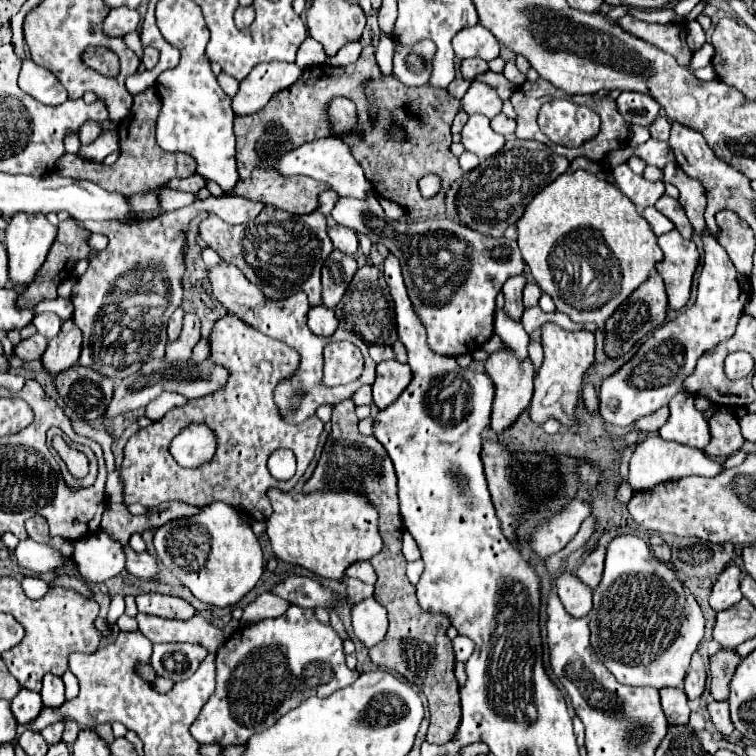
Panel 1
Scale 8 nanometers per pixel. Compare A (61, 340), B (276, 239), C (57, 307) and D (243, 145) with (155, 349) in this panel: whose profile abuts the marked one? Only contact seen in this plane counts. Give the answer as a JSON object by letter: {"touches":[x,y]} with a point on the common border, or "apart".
{"A":{"touches":[81,338]},"B":{"touches":[235,224]},"C":{"touches":[72,306]},"D":{"touches":[245,198]}}

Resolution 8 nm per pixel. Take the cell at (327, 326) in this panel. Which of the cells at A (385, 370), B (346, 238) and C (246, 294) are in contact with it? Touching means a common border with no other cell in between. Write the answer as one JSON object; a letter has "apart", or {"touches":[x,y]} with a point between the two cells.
{"A":"apart","B":"apart","C":{"touches":[310,329]}}

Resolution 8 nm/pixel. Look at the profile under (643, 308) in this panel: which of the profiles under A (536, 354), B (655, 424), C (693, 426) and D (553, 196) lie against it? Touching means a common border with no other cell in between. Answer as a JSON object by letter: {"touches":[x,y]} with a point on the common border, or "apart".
{"A":"apart","B":"apart","C":"apart","D":{"touches":[629,295]}}

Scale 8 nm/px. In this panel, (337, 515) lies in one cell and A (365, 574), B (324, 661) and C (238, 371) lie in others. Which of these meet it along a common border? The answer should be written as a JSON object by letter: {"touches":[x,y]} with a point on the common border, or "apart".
{"A":{"touches":[354,562]},"B":"apart","C":{"touches":[269,500]}}

